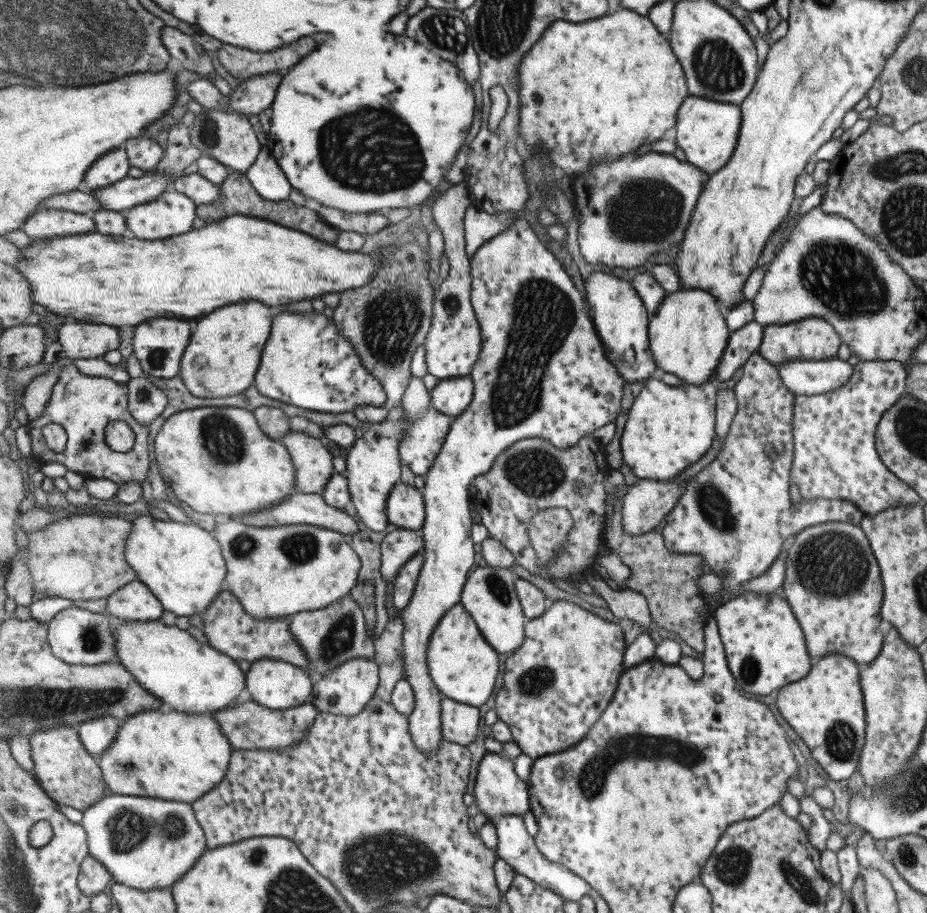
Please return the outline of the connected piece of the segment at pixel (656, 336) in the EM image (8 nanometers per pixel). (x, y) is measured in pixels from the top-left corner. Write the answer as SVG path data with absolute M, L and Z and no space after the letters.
M701 289L681 290L666 296L650 321L650 349L658 368L682 378L687 384L713 381L733 333L717 300Z

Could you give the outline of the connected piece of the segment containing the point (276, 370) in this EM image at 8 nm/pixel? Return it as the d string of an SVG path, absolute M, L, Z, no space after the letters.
M285 313L274 318L272 336L268 338L262 355L262 365L256 374L256 388L260 394L293 406L319 412L341 414L354 412L361 405L383 406L387 402L387 393L380 380L363 365L359 352L352 342L340 334L333 317L327 318L323 313Z

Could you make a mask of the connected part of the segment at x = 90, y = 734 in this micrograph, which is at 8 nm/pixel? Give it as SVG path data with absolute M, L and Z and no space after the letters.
M107 716L78 724L77 730L86 749L99 758L115 743L121 726L119 719Z

